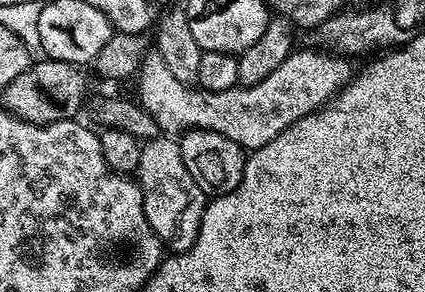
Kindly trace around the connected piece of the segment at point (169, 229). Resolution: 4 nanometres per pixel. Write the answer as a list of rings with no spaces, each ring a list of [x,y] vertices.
[[[167,135],[146,140],[141,147],[135,175],[144,193],[144,216],[160,237],[162,246],[172,254],[185,252],[198,237],[207,197],[183,164],[180,142]]]

